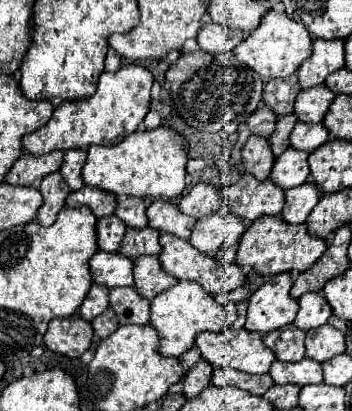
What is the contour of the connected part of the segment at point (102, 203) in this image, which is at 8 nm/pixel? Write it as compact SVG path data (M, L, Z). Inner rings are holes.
M83 186L81 190L77 192L71 192L67 196L67 206L69 208L79 208L79 206L89 206L91 212L97 216L97 218L103 218L103 216L111 216L115 212L115 196L111 192L105 192L105 190L97 190L93 186Z

